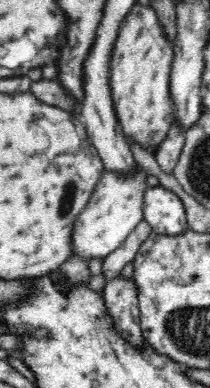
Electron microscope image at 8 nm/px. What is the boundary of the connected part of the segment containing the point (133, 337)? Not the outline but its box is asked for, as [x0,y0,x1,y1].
[103,275,145,347]

